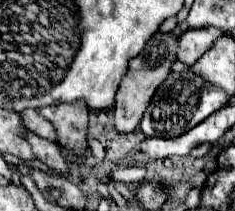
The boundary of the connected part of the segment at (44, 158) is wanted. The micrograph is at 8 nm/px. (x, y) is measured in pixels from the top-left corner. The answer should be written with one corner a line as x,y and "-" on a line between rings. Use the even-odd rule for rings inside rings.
28,133
28,135
26,135
26,141
30,143
30,147
32,147
36,159
40,159
42,163
46,163
46,165
52,167
52,169
58,169
58,171
64,173
64,175
68,173
68,163
62,159
62,155
60,155
60,145
58,145
58,143
50,143
50,141
46,141
46,139
34,135
34,133

